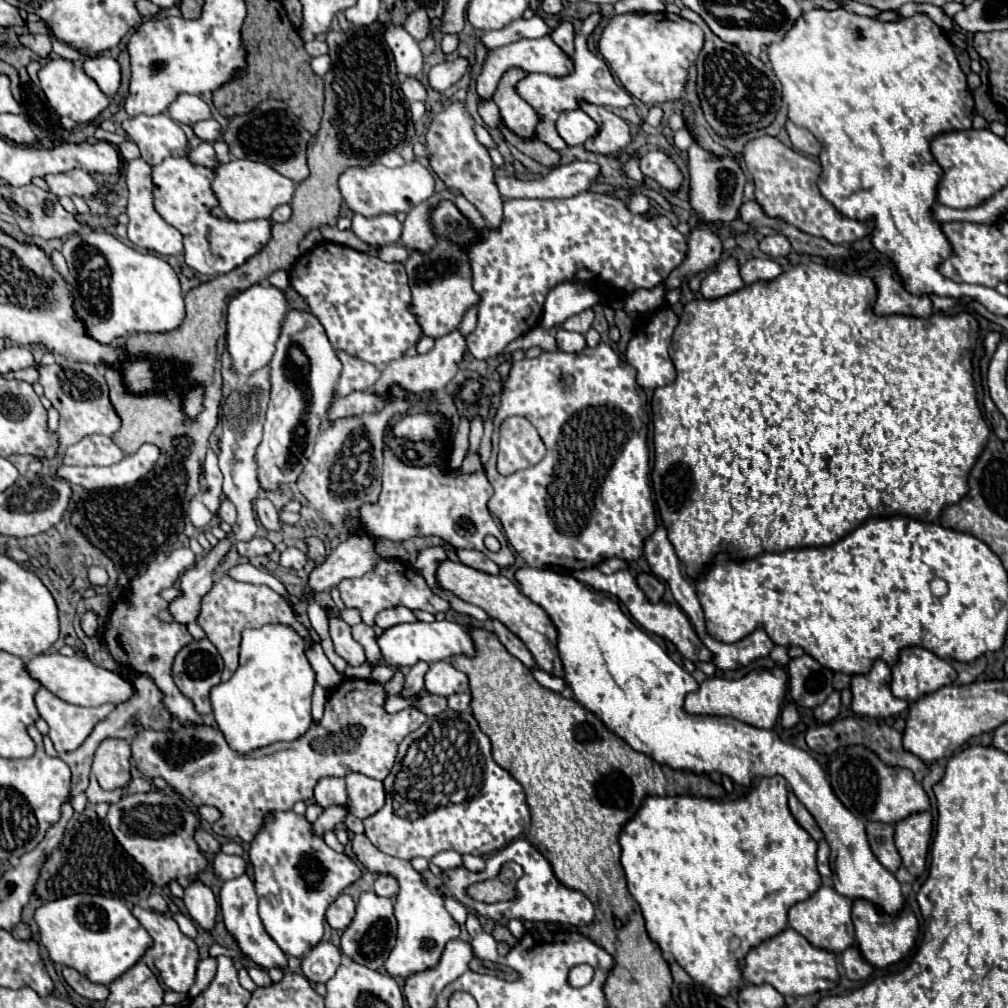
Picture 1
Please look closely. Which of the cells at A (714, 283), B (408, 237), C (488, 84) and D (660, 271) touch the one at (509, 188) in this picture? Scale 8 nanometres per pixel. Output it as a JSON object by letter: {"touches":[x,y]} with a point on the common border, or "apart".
{"A":"apart","B":"apart","C":"apart","D":{"touches":[547,198]}}

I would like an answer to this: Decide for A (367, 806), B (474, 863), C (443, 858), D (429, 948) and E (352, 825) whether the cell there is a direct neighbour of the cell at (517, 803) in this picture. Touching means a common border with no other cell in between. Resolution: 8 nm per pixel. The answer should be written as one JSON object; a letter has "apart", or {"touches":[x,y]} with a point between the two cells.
{"A":{"touches":[384,802]},"B":{"touches":[474,855]},"C":{"touches":[447,850]},"D":{"touches":[384,852]},"E":{"touches":[363,826]}}

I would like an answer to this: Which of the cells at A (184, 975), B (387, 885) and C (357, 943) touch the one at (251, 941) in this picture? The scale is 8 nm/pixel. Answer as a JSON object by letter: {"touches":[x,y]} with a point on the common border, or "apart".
{"A":"apart","B":"apart","C":"apart"}

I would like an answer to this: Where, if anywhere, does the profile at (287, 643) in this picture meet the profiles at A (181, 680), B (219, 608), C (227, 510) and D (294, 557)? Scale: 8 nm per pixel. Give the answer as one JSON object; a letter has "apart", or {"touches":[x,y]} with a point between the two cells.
{"A":{"touches":[209,696]},"B":{"touches":[259,627]},"C":"apart","D":"apart"}

